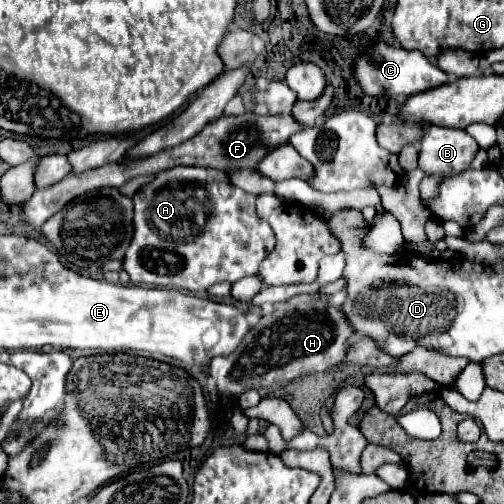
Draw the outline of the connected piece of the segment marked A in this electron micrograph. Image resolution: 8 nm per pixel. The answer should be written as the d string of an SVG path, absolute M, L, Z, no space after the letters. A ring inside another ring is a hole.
M174 166L162 170L152 182L134 194L134 236L124 254L122 270L138 286L170 286L186 292L204 292L216 282L236 282L244 276L256 276L260 264L276 246L276 236L268 222L256 216L256 196L230 184L224 172L198 166Z

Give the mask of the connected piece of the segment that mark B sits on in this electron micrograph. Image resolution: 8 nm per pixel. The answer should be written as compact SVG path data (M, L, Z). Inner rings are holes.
M440 126L424 128L426 134L420 142L418 158L418 166L424 170L424 174L446 180L470 170L470 164L480 146L466 130Z

